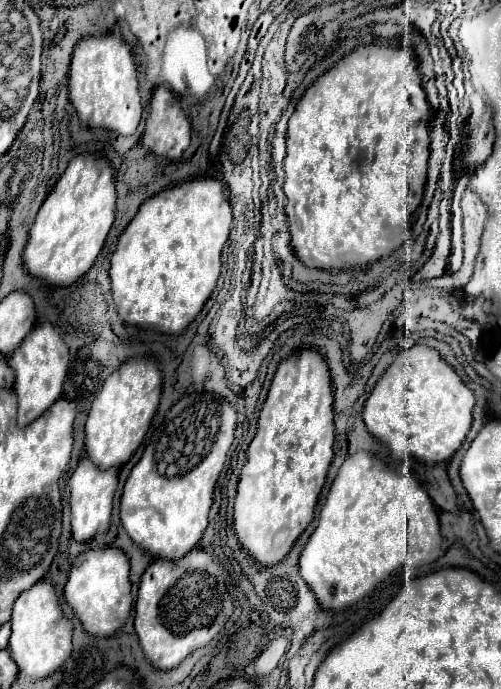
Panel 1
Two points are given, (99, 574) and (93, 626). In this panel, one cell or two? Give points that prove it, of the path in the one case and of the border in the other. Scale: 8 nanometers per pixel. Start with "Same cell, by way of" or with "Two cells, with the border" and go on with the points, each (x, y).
Same cell, by way of (97, 599)

